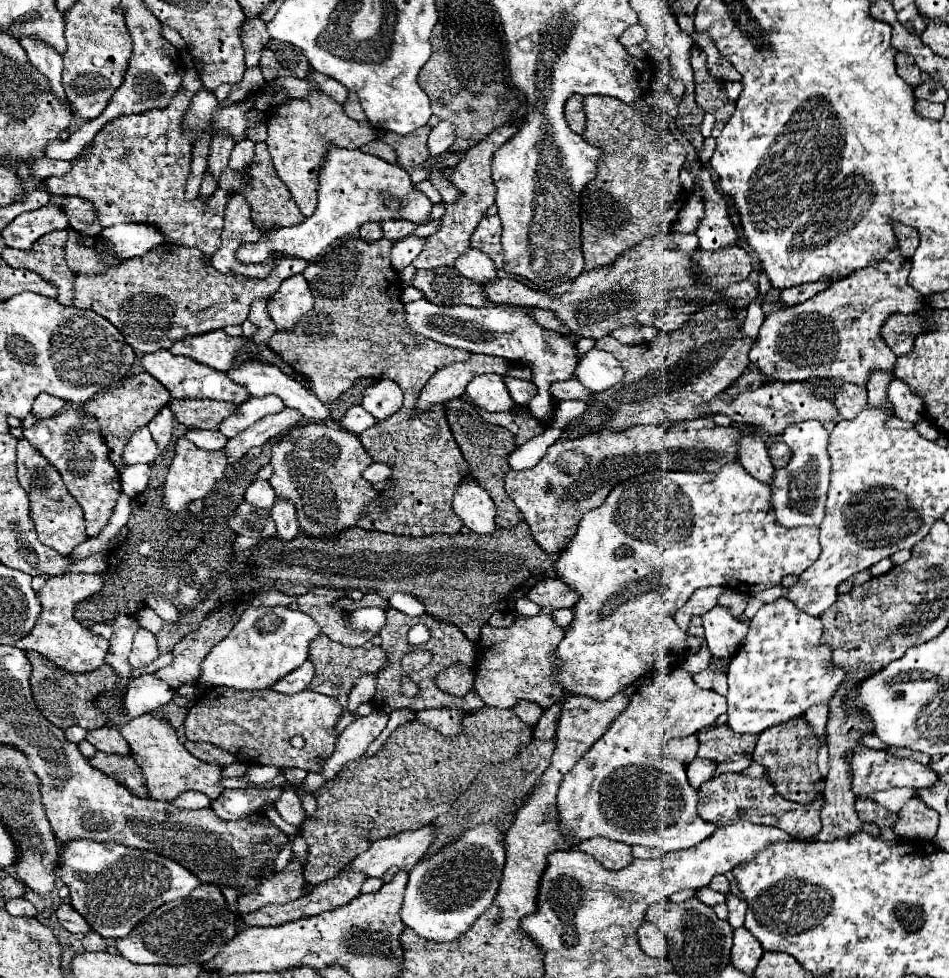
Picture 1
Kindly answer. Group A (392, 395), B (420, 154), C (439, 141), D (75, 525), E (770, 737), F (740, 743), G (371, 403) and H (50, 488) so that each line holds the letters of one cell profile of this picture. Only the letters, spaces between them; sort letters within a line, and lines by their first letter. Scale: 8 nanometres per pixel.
A G
B
C
D H
E
F

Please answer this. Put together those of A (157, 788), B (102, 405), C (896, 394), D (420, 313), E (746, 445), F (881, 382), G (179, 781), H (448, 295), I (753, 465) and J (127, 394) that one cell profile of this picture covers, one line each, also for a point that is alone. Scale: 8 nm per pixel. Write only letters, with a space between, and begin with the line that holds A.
A G
B J
C
D
E I
F
H

